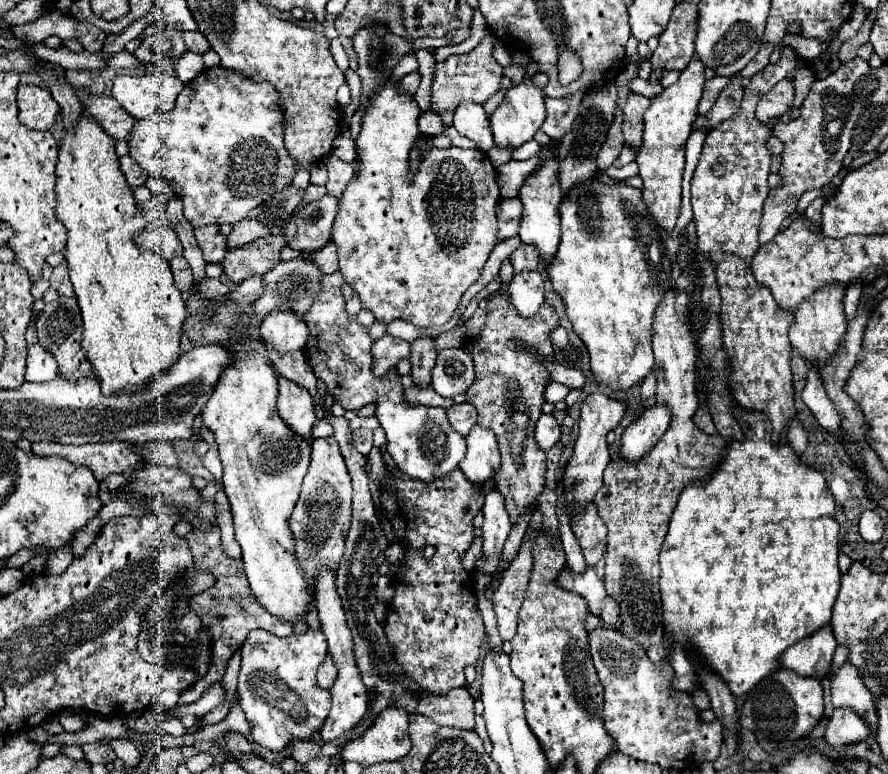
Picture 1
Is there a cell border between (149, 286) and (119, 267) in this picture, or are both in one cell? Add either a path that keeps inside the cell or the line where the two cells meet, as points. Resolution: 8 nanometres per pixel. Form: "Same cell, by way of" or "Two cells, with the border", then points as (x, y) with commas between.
Same cell, by way of (130, 280)

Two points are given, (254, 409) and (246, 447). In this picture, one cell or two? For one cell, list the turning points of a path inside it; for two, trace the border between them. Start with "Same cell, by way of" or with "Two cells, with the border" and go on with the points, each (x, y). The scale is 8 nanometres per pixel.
Same cell, by way of (241, 439)

